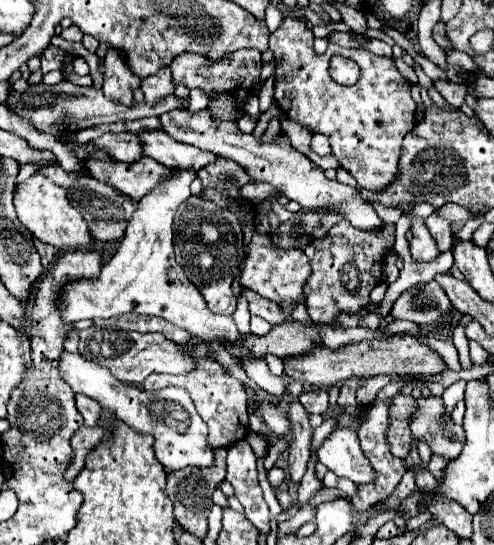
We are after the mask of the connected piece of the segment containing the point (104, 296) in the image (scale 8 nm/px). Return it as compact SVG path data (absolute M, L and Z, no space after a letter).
M175 170L175 176L157 186L149 196L141 198L137 212L133 214L125 238L119 242L117 254L101 268L101 276L93 280L79 280L67 284L61 294L63 322L77 322L83 318L111 318L125 312L161 316L167 322L185 328L193 336L203 340L233 342L239 332L231 316L213 316L205 300L193 284L189 284L183 268L175 262L173 254L173 218L177 208L191 196L189 184L193 182L193 170Z

